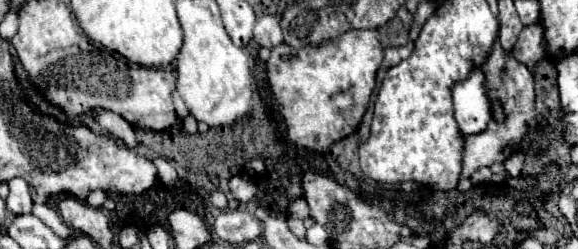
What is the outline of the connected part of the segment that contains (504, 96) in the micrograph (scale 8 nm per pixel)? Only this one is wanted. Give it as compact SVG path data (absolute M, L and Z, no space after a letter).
M495 36L493 48L485 60L485 64L481 66L483 74L485 74L485 94L489 96L489 102L501 102L505 120L497 122L491 116L491 122L487 124L487 128L475 136L467 136L465 138L465 148L463 148L463 178L469 178L477 168L481 166L491 166L495 162L503 162L507 160L513 150L517 148L517 144L521 142L523 134L527 132L527 126L537 126L535 122L535 92L533 92L533 76L525 76L525 66L519 64L517 60L513 60L511 52L505 52L499 44L499 36Z

